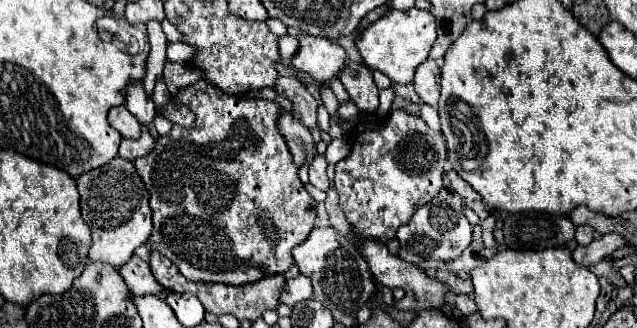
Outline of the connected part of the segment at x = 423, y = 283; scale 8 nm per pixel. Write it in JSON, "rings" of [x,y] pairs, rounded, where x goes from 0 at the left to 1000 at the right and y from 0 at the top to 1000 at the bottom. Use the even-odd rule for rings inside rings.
{"rings":[[[568,735],[568,777],[581,808],[581,826],[587,838],[587,851],[593,851],[593,863],[609,869],[609,875],[631,875],[637,887],[631,918],[622,918],[622,942],[631,948],[656,948],[656,942],[694,942],[700,930],[700,899],[710,893],[703,881],[703,869],[691,863],[681,845],[672,845],[662,820],[656,820],[647,802],[631,796],[628,784],[612,777],[612,765],[600,747],[600,741],[571,741]]]}

